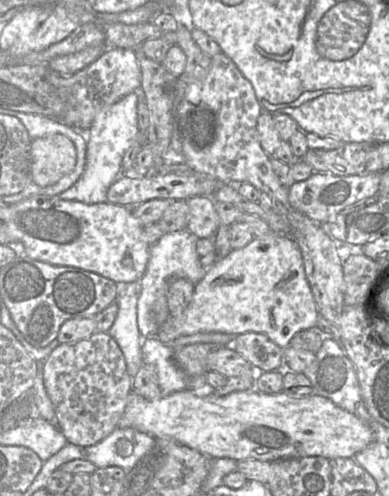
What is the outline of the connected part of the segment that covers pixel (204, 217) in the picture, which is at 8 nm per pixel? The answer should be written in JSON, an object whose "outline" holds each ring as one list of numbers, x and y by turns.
{"outline":[[194,196,186,199,189,207,187,230,197,238,213,237,220,226,213,199]]}

